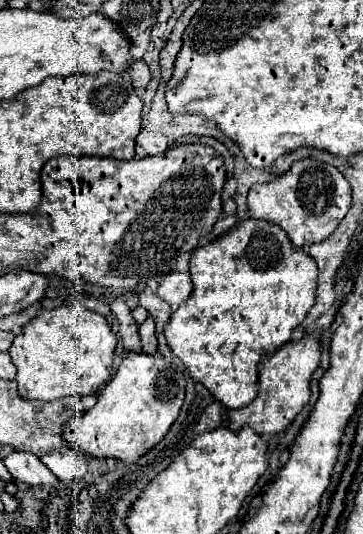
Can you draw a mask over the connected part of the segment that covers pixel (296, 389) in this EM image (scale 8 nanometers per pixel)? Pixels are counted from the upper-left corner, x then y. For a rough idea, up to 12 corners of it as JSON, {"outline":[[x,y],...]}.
{"outline":[[318,331],[264,357],[258,397],[228,427],[284,431],[310,399]]}

